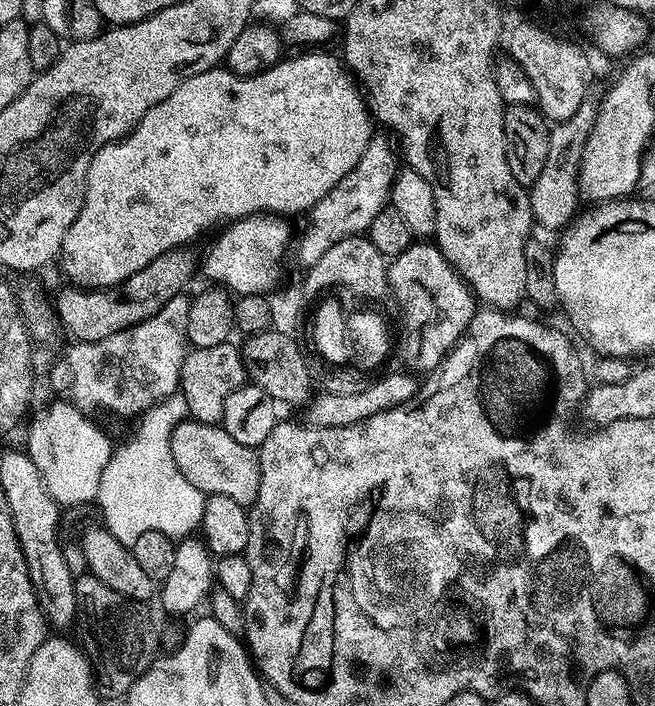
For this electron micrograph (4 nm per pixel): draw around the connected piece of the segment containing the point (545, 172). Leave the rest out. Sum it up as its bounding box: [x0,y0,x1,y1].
[529,100,597,230]

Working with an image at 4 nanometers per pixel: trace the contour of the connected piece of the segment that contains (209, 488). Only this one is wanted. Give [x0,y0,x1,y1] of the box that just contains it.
[170,418,260,506]

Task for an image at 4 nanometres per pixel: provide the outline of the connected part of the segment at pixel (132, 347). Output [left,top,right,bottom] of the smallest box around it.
[66,294,190,418]

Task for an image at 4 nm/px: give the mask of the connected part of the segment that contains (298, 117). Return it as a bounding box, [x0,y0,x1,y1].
[58,50,374,288]

